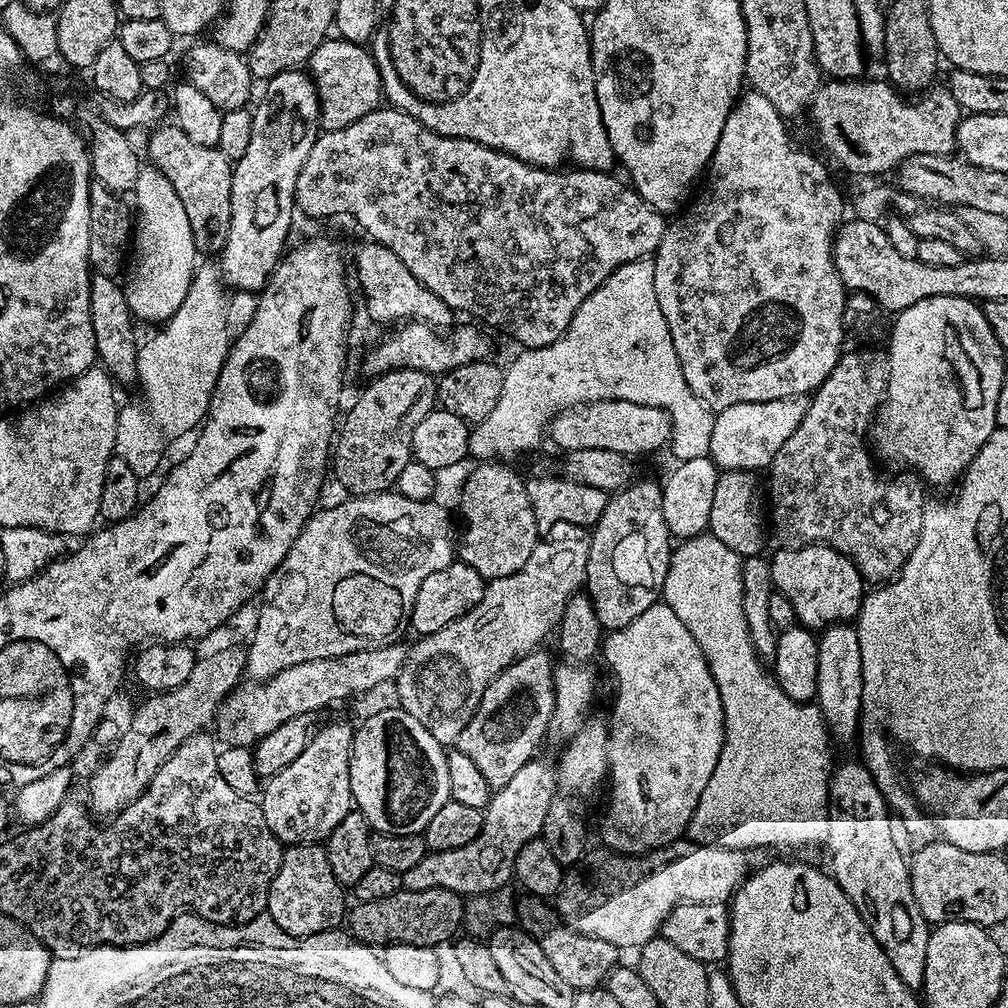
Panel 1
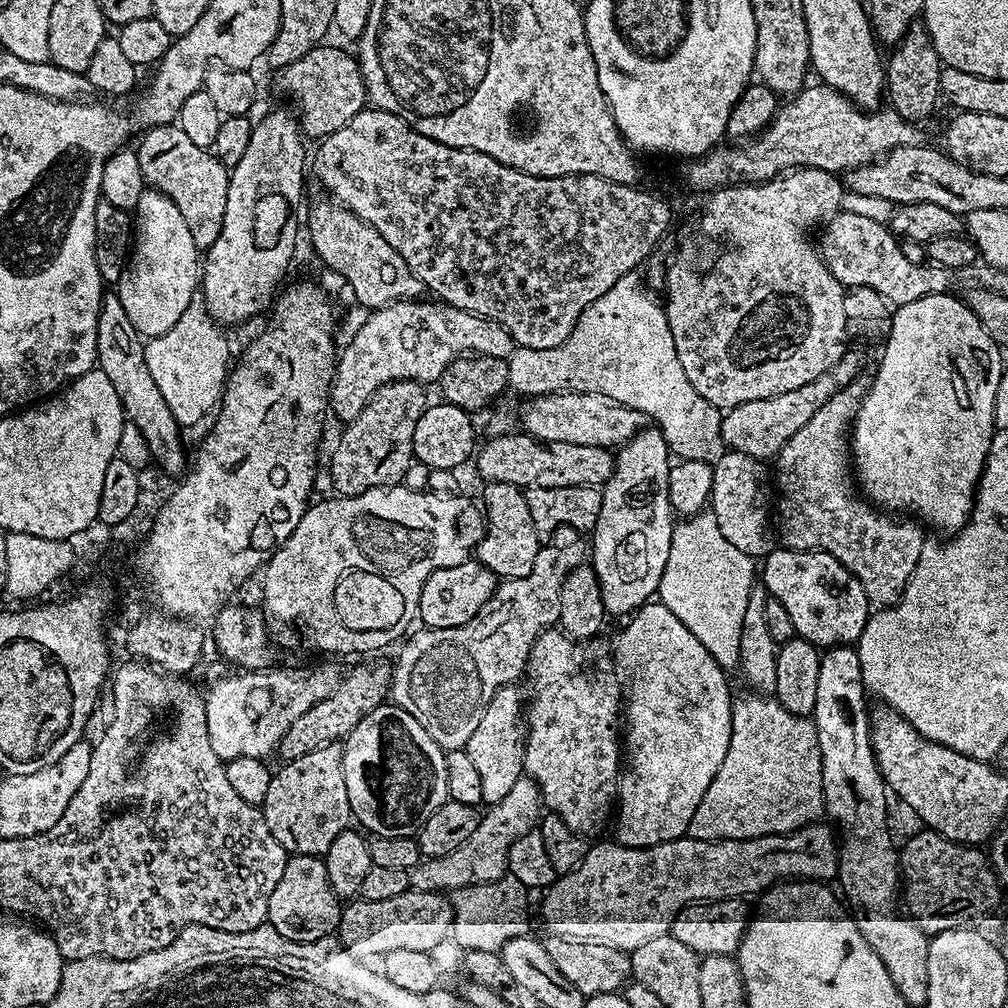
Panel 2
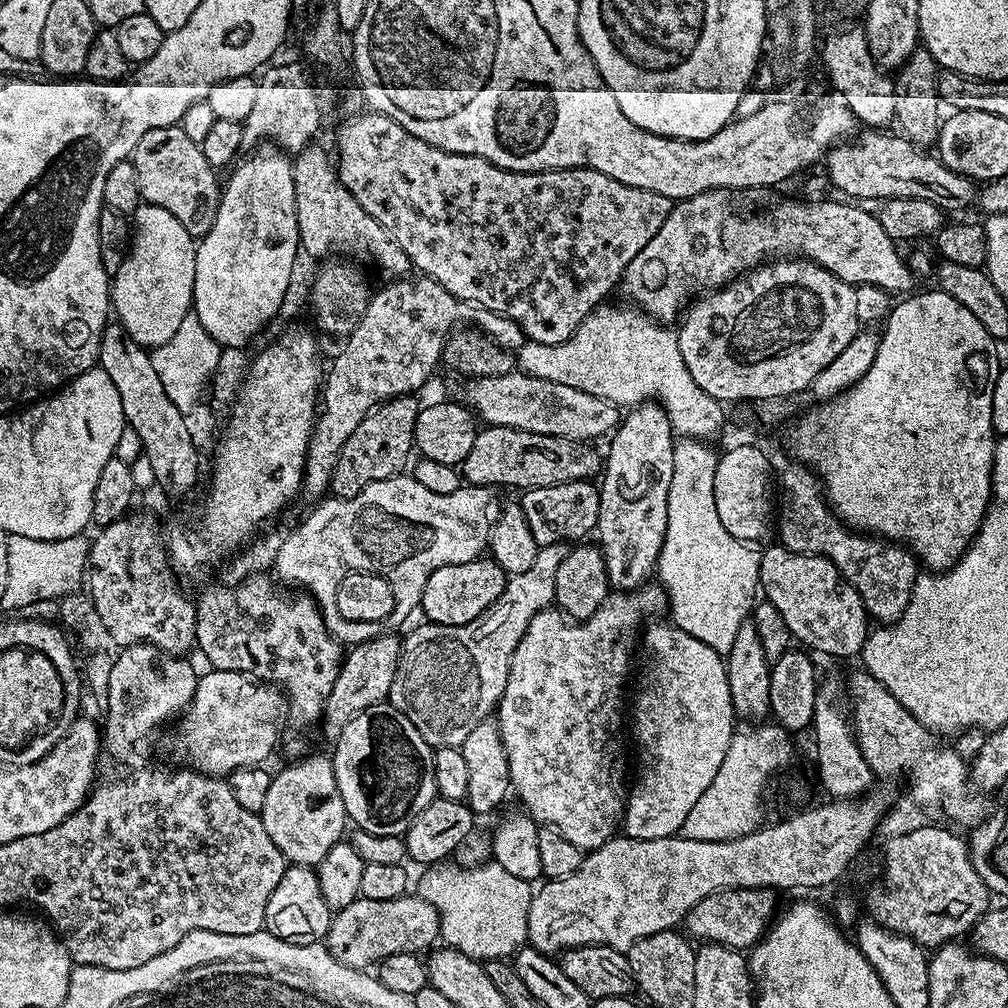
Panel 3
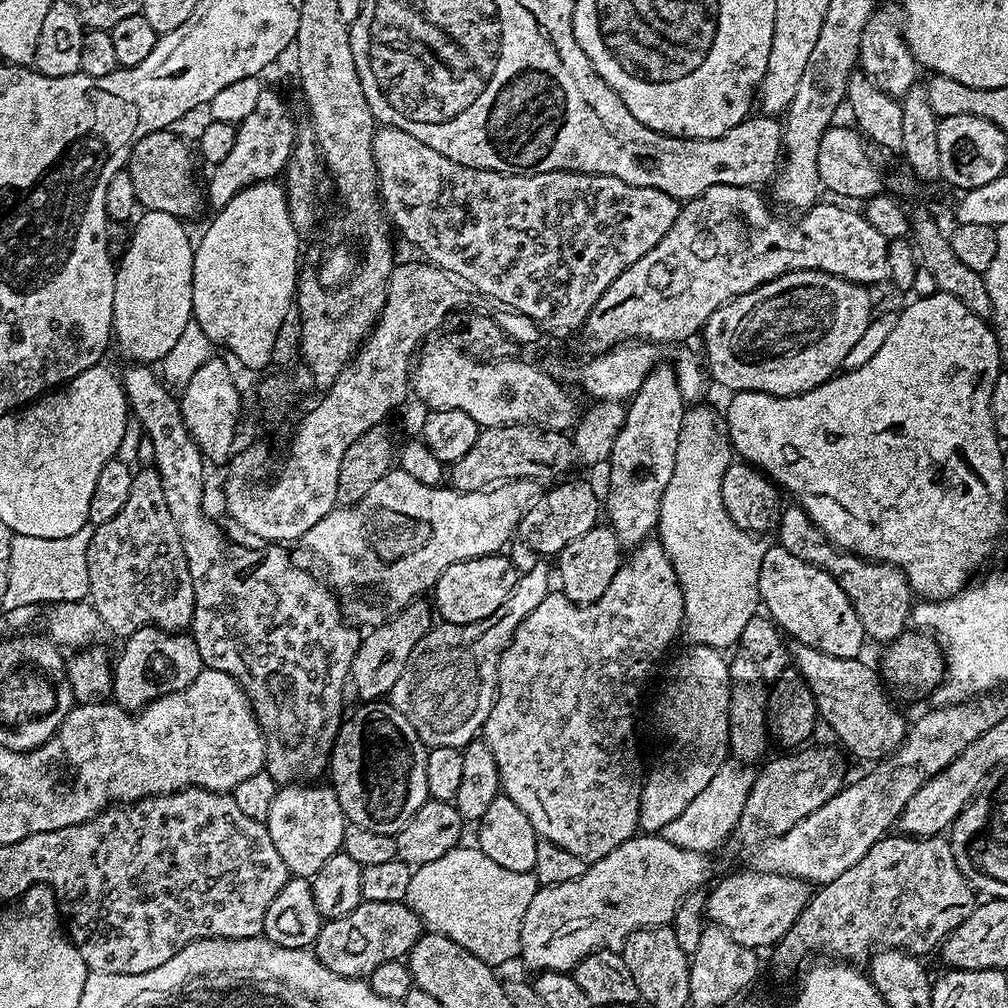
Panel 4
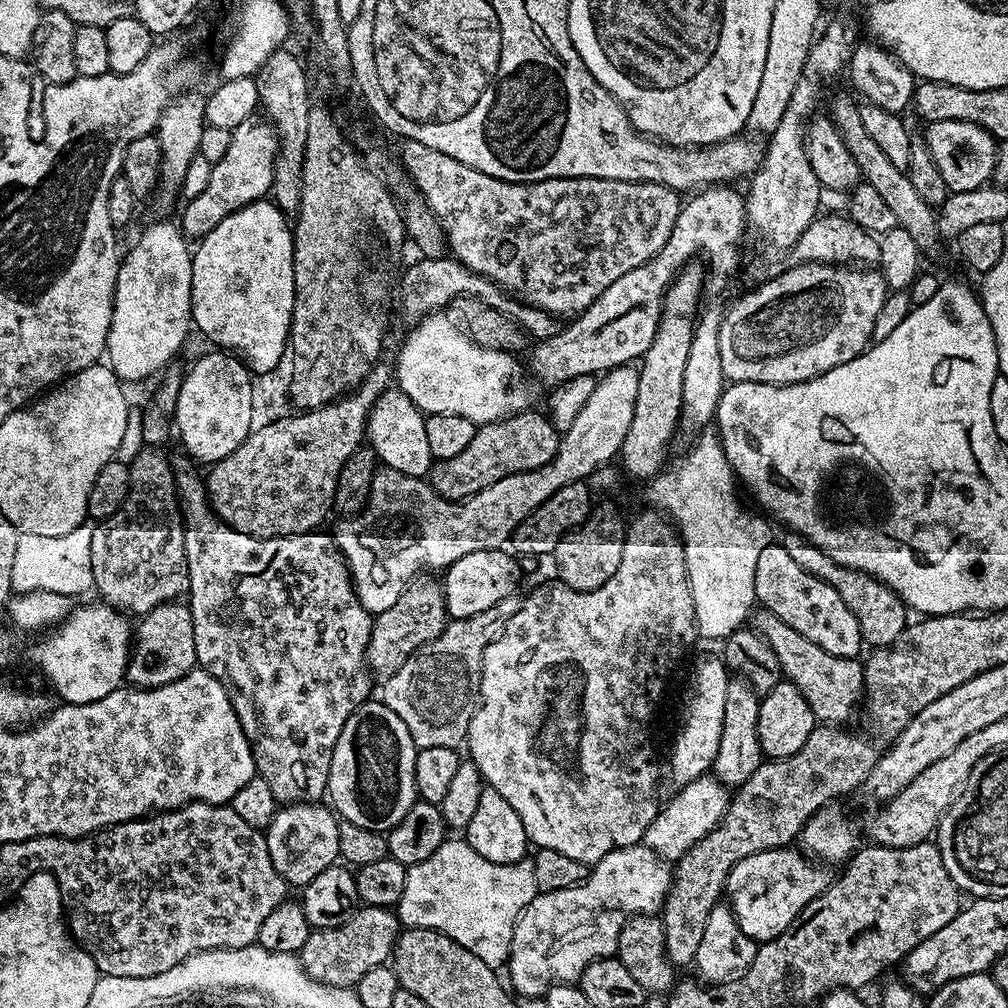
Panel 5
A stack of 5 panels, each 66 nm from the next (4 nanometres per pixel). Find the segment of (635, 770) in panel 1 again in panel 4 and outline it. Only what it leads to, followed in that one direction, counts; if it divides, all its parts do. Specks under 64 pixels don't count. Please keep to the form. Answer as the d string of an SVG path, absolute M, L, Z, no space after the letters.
M705 644L689 649L673 662L656 700L656 724L664 731L668 745L660 761L649 772L647 769L644 776L639 827L644 834L663 833L664 827L674 822L674 818L678 818L678 814L682 814L682 810L710 786L710 778L718 774L730 756L728 660L721 649L707 648Z

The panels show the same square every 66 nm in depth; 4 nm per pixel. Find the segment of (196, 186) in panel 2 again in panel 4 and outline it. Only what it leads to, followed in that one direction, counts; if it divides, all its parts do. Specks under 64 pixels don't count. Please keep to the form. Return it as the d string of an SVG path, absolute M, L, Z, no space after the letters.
M175 131L151 132L132 148L126 170L134 181L137 205L149 212L161 212L191 222L204 206L203 195L196 194L196 180L192 177L192 156L188 148L175 136Z

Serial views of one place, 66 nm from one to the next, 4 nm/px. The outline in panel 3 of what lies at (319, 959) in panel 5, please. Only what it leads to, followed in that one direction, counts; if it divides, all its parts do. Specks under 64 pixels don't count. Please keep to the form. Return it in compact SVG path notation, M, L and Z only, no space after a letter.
M405 894L386 902L361 898L333 915L328 927L326 947L338 962L348 968L364 970L369 967L367 964L375 965L390 958L390 954L420 954L423 948L431 949L437 943L435 940L440 932L440 919L442 916L437 905L426 902L418 894Z

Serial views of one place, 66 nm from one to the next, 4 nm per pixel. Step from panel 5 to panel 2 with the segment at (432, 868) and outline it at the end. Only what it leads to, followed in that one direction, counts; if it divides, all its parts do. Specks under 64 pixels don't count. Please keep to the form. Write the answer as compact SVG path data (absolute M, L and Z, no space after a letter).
M509 875L493 880L491 884L459 889L451 897L455 927L464 928L466 935L476 939L473 941L477 945L487 946L492 952L500 952L507 940L523 936L529 931L528 896L529 889Z

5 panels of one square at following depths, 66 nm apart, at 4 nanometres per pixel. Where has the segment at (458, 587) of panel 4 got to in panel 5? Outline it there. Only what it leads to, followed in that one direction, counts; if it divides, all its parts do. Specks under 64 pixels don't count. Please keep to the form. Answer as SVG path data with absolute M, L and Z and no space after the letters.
M502 548L475 551L451 564L442 578L444 601L451 619L473 617L474 614L488 610L503 598L517 593L516 589L524 575L520 569L519 559L513 553L506 553Z

